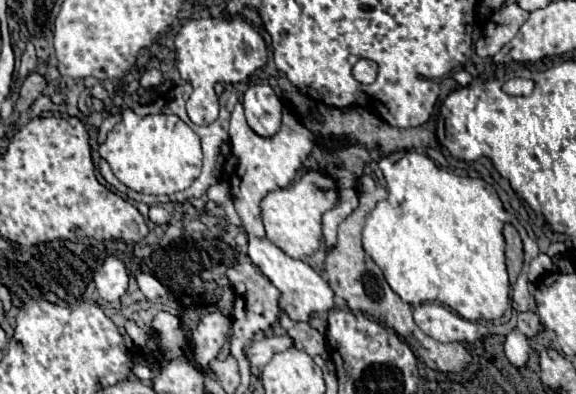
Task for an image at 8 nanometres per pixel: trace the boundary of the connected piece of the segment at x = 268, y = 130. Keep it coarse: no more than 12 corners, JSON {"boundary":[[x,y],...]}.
{"boundary":[[269,84],[247,88],[243,108],[259,136],[281,126],[281,100]]}

